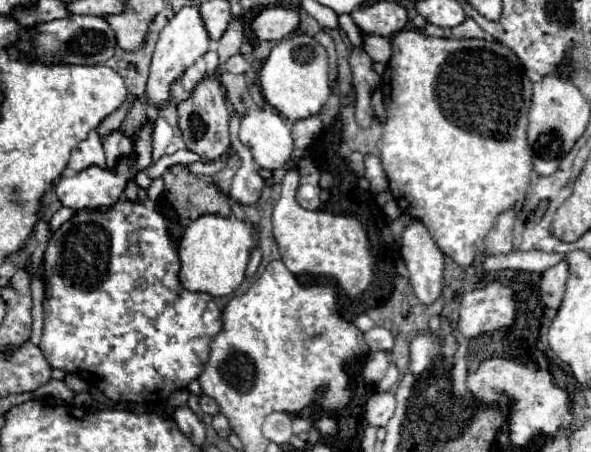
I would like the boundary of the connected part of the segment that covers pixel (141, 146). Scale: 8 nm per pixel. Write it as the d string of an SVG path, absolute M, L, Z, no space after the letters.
M151 121L147 125L143 125L143 129L139 131L139 137L135 139L135 155L129 159L121 159L117 163L115 171L107 171L107 169L99 169L99 167L91 167L81 171L79 175L73 177L61 177L59 183L55 185L55 193L57 199L63 203L63 207L69 209L97 209L97 207L111 207L115 201L121 199L123 189L127 185L127 181L141 169L145 169L147 165L151 165Z

